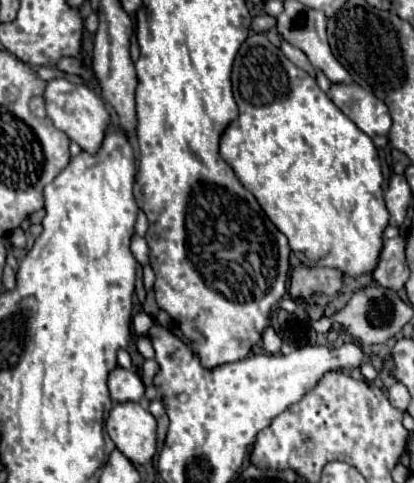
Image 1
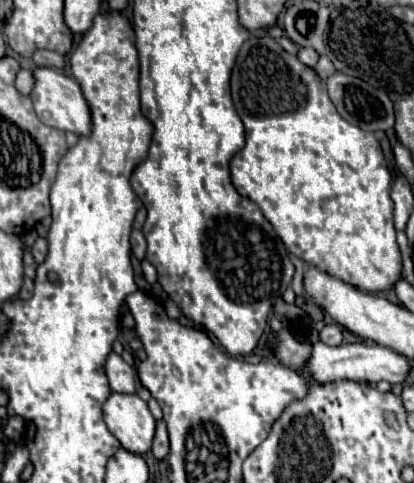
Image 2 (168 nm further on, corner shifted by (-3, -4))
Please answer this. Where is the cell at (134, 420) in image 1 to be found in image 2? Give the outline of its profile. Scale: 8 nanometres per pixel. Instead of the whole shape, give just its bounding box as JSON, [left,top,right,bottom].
[103,391,155,455]

